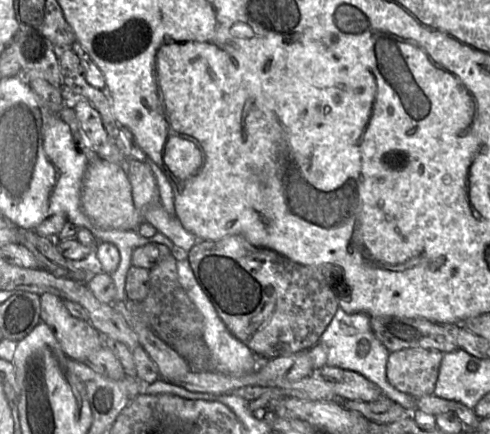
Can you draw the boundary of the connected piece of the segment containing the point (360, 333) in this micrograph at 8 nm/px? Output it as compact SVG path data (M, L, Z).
M339 307L319 341L319 343L327 348L326 365L357 372L379 387L385 396L391 400L406 409L416 410L415 398L397 390L388 381L386 365L390 352L372 331L370 318L366 313L348 314Z

